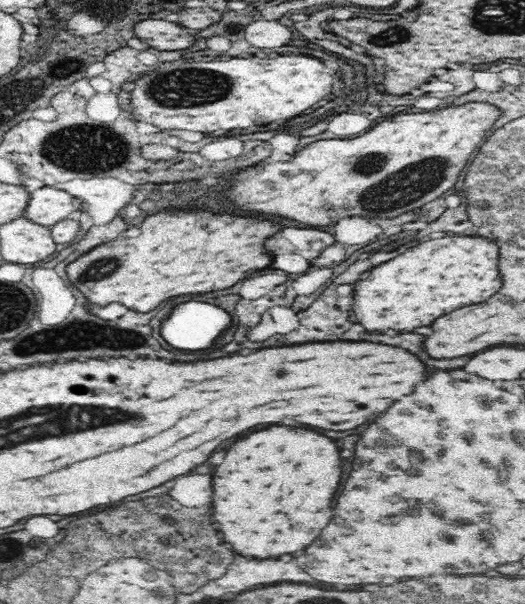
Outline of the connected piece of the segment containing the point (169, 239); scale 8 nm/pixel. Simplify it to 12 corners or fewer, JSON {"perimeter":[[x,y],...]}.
{"perimeter":[[169,210],[66,266],[145,314],[272,264],[283,224]]}

